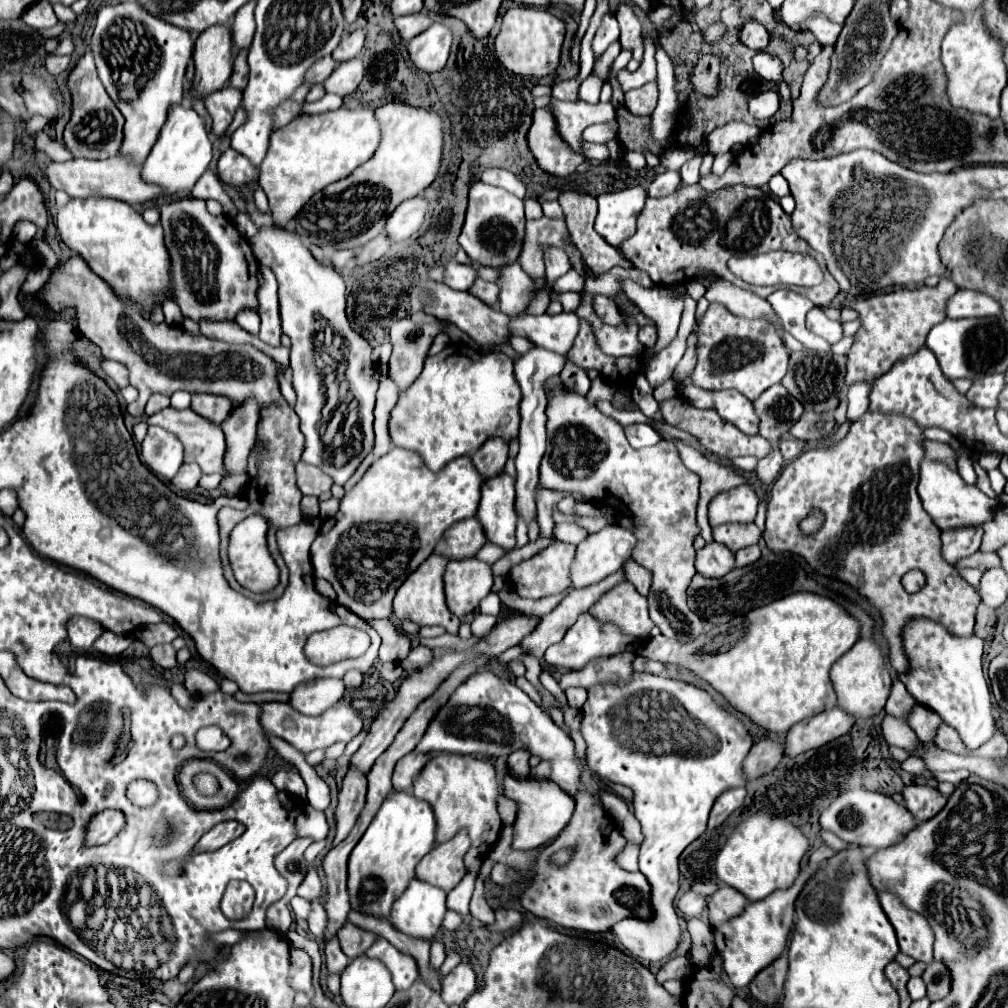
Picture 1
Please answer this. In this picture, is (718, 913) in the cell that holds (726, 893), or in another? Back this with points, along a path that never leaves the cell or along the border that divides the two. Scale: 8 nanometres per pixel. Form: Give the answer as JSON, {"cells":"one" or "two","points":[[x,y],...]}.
{"cells":"one","points":[[719,902]]}

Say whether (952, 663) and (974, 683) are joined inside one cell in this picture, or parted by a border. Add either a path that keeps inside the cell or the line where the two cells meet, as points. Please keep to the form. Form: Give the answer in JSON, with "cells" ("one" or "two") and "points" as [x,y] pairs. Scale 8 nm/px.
{"cells":"one","points":[[965,671]]}

